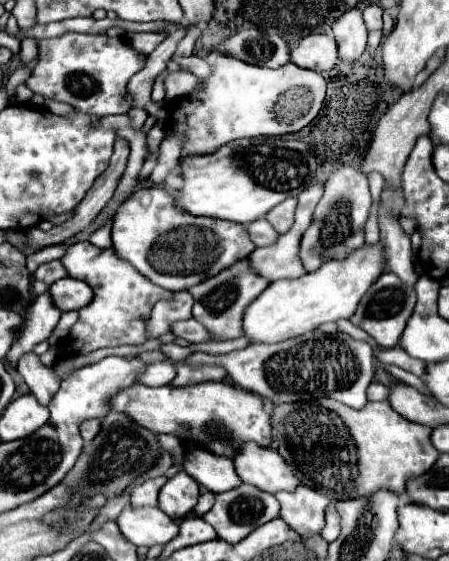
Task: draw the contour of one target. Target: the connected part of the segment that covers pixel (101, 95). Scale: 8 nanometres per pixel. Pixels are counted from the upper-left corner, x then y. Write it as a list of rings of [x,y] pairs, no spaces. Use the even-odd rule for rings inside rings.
[[[67,32],[53,40],[39,40],[39,62],[27,86],[45,98],[67,102],[85,114],[127,114],[133,106],[127,84],[143,66],[145,58],[123,36],[109,38],[107,34]]]

